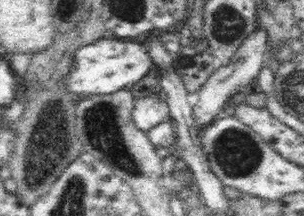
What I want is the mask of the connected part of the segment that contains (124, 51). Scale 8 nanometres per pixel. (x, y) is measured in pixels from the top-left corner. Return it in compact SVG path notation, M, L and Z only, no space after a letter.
M103 38L91 46L83 46L77 50L75 56L75 70L69 70L65 80L60 84L67 86L66 90L77 99L87 95L107 95L120 92L123 88L139 82L153 66L153 59L148 52L145 42L125 42L125 40L111 40Z

